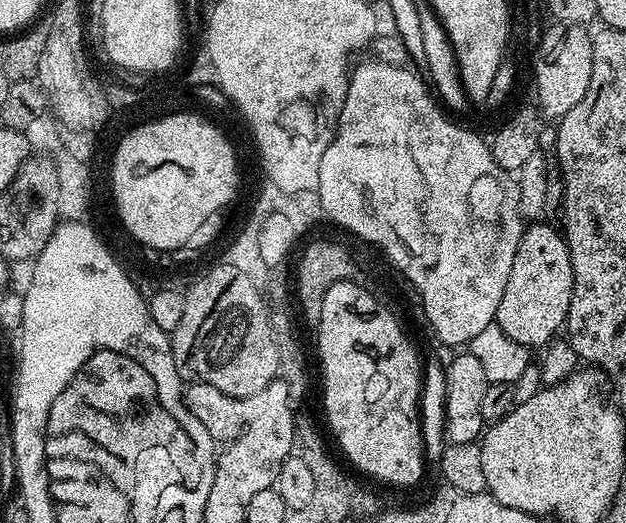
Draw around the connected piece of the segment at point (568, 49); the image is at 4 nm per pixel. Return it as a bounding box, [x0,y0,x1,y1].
[530,24,594,120]

